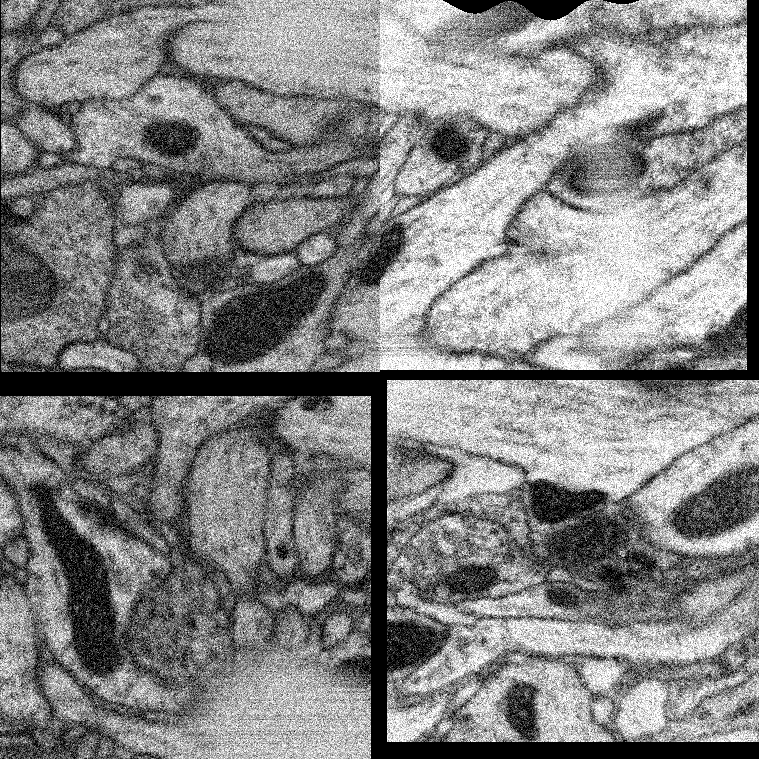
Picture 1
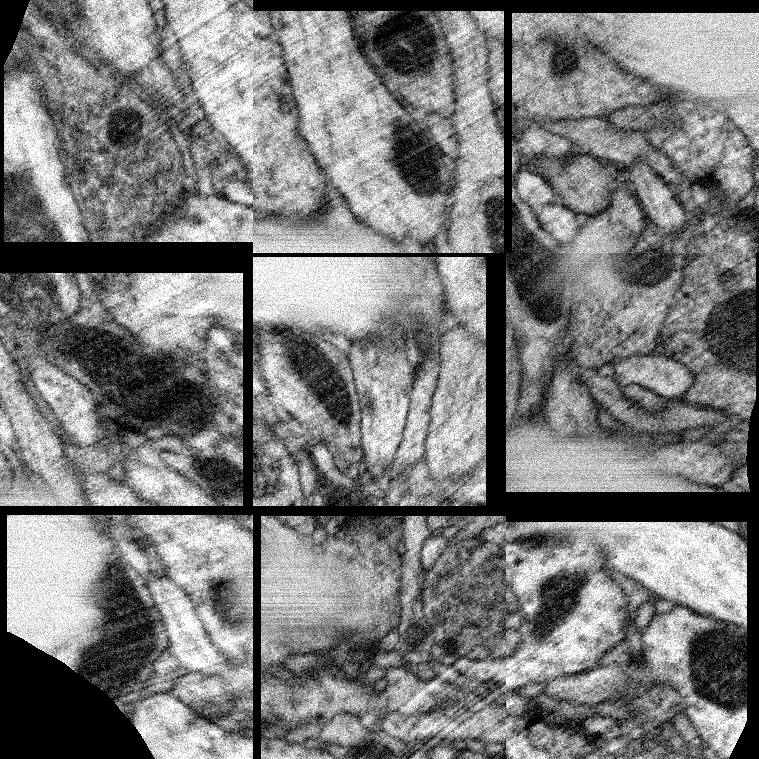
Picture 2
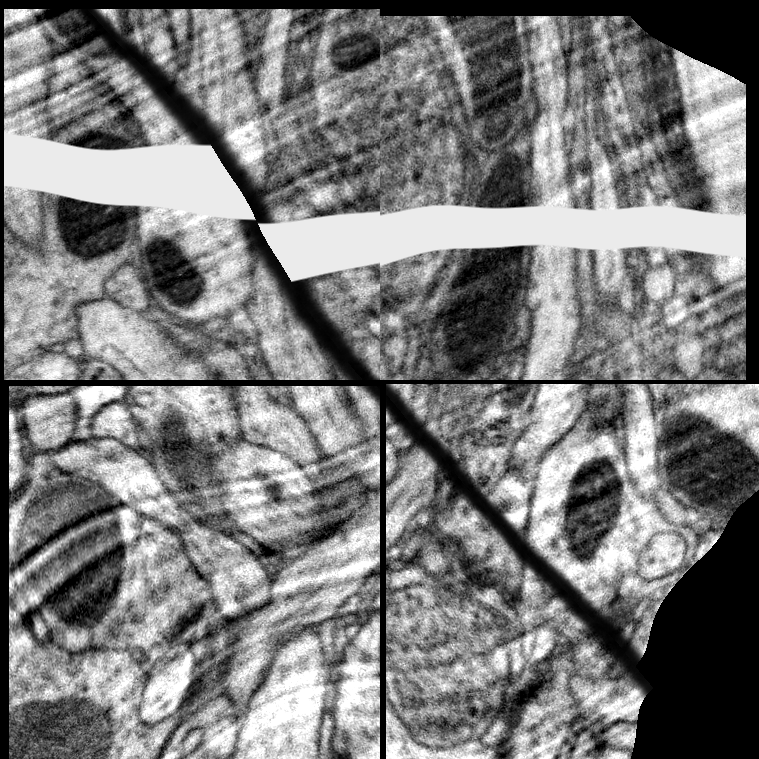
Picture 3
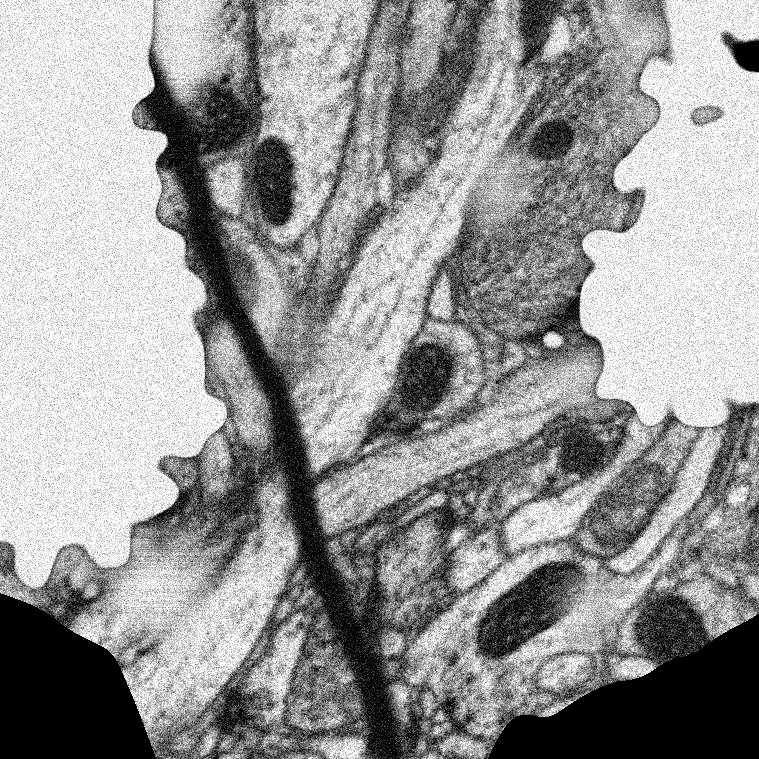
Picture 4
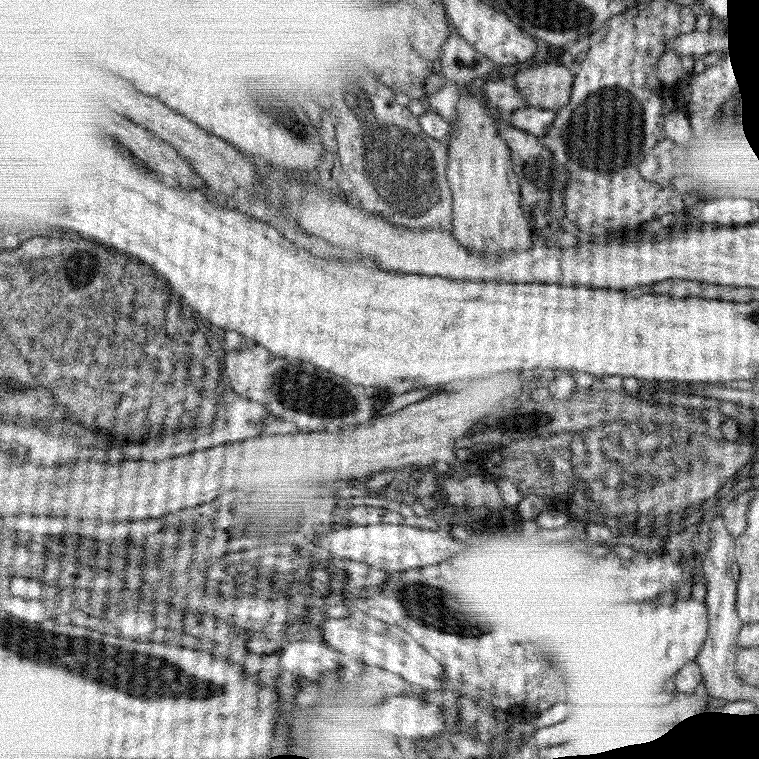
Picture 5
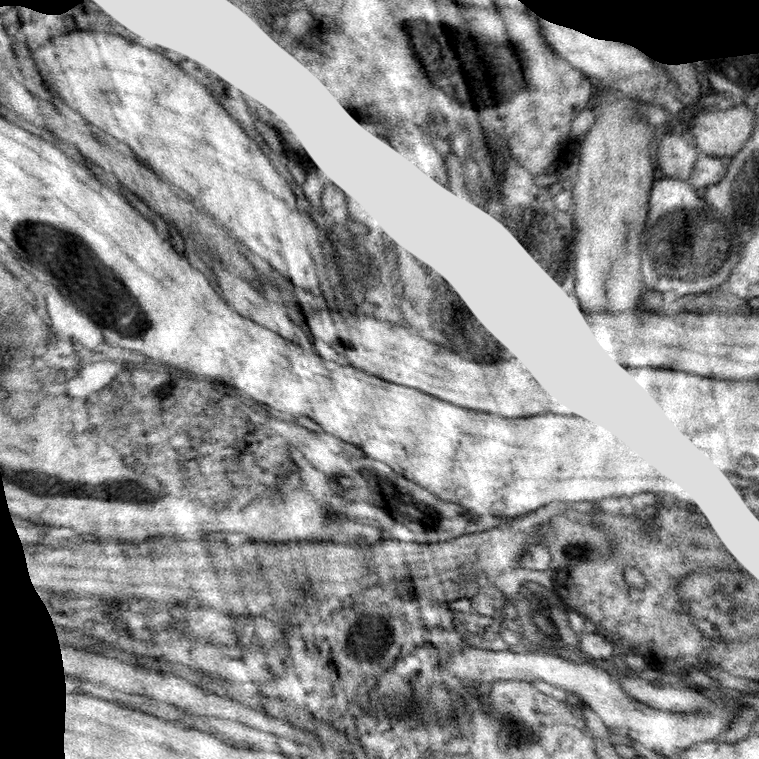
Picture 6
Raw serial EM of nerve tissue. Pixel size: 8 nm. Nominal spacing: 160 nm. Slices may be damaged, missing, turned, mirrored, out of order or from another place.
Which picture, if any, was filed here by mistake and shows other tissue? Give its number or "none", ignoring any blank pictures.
none

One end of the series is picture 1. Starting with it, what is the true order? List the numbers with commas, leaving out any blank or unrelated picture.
1, 2, 3, 4, 5, 6

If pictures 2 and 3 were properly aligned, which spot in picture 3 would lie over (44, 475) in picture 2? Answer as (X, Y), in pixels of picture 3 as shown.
(623, 305)

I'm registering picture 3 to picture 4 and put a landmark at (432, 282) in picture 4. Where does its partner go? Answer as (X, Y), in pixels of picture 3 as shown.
(320, 286)

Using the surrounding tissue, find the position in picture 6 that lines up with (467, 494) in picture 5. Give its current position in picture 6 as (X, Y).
(545, 614)

